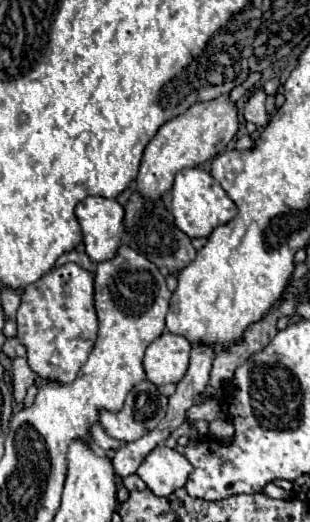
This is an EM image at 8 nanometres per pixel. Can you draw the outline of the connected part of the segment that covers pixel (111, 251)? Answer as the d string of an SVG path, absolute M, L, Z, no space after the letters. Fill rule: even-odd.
M88 196L76 206L86 254L92 262L112 260L124 238L124 208L116 200Z

